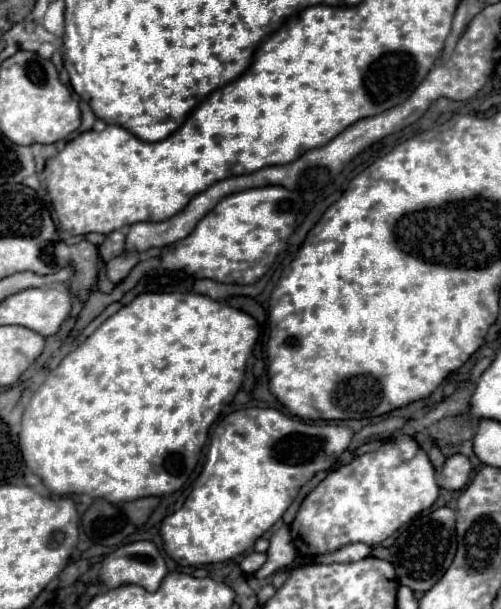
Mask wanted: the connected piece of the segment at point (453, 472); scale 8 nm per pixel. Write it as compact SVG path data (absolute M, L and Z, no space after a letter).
M451 455L439 473L439 485L443 489L457 491L467 485L469 475L471 475L469 459L465 455Z

